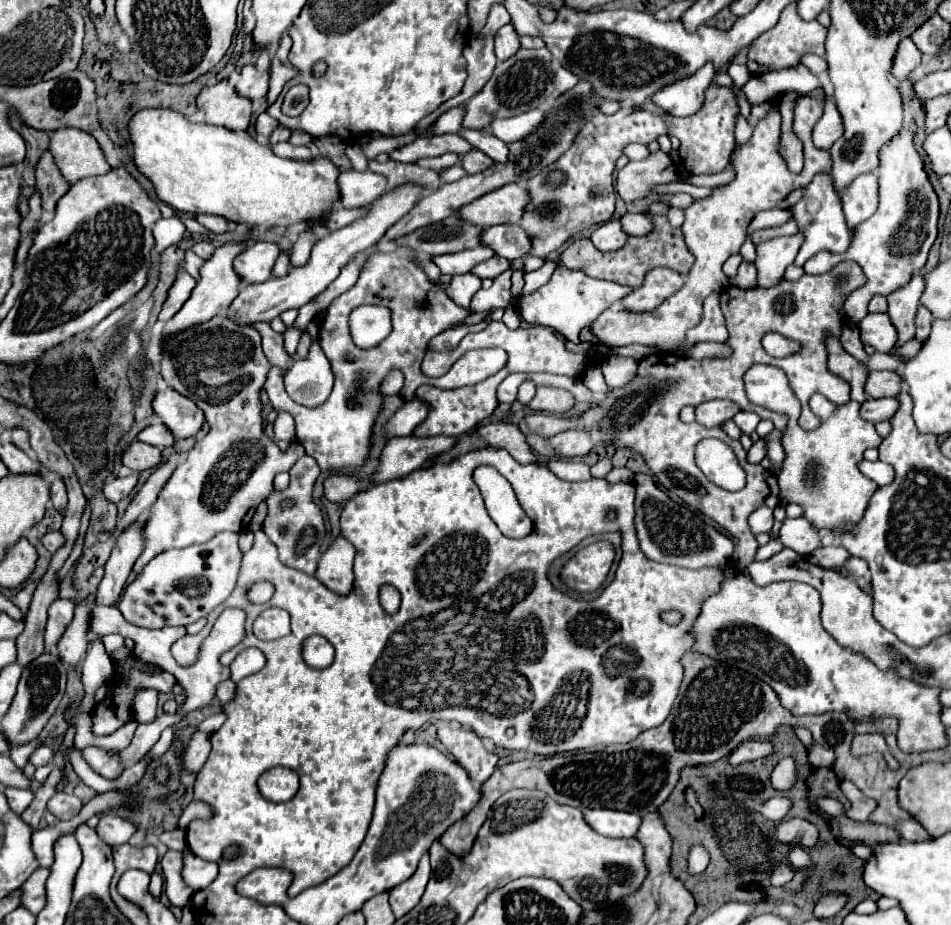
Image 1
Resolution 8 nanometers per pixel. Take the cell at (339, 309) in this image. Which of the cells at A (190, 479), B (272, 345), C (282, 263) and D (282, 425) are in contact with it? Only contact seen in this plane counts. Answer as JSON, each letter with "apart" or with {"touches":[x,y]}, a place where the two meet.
{"A":{"touches":[302,445]},"B":{"touches":[278,368]},"C":"apart","D":{"touches":[293,419]}}

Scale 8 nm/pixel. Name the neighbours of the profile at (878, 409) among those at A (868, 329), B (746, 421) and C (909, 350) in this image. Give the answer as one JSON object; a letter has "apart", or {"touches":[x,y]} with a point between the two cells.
{"A":"apart","B":"apart","C":"apart"}

